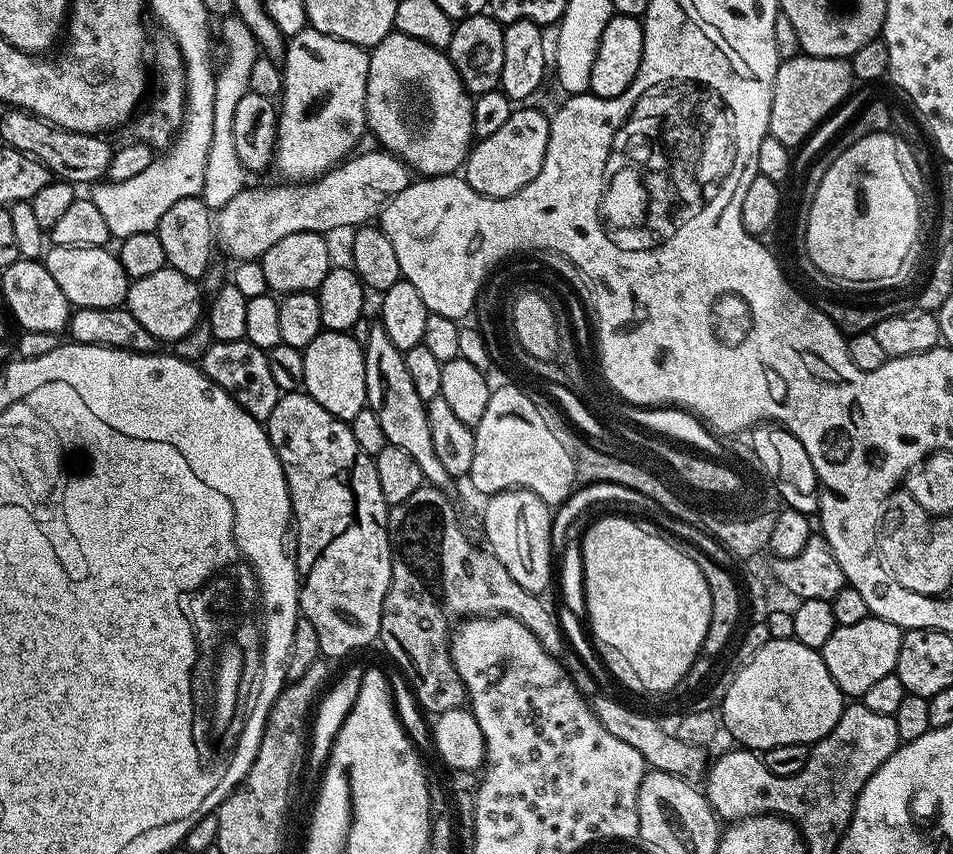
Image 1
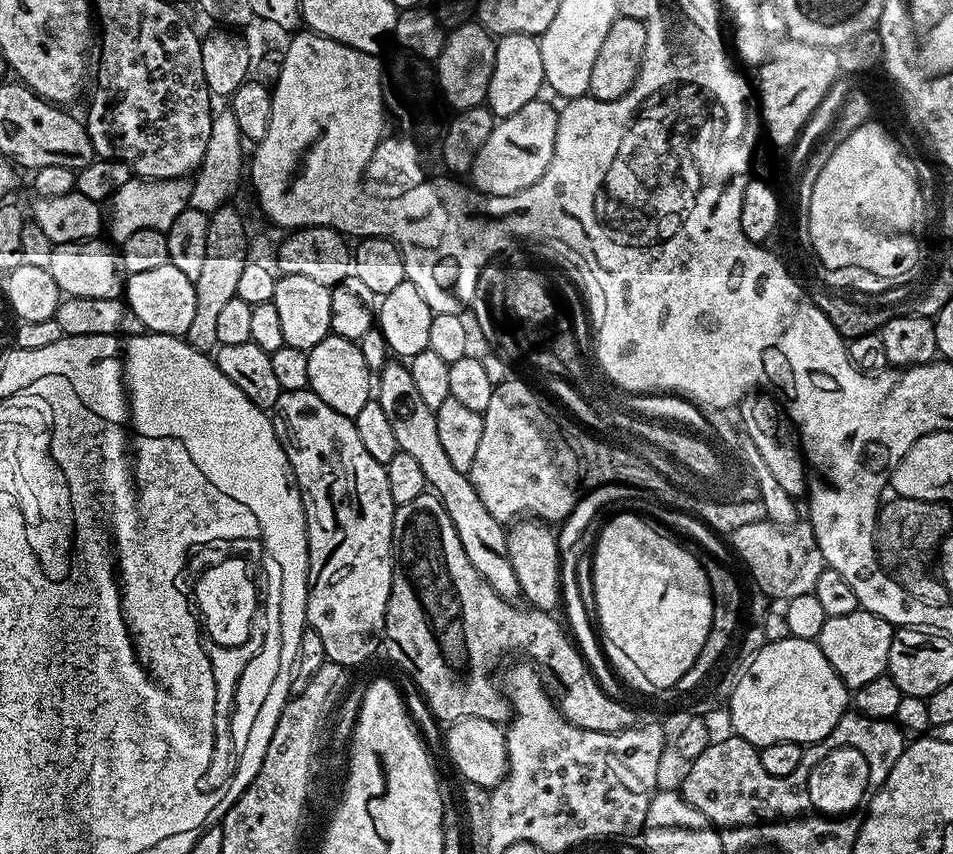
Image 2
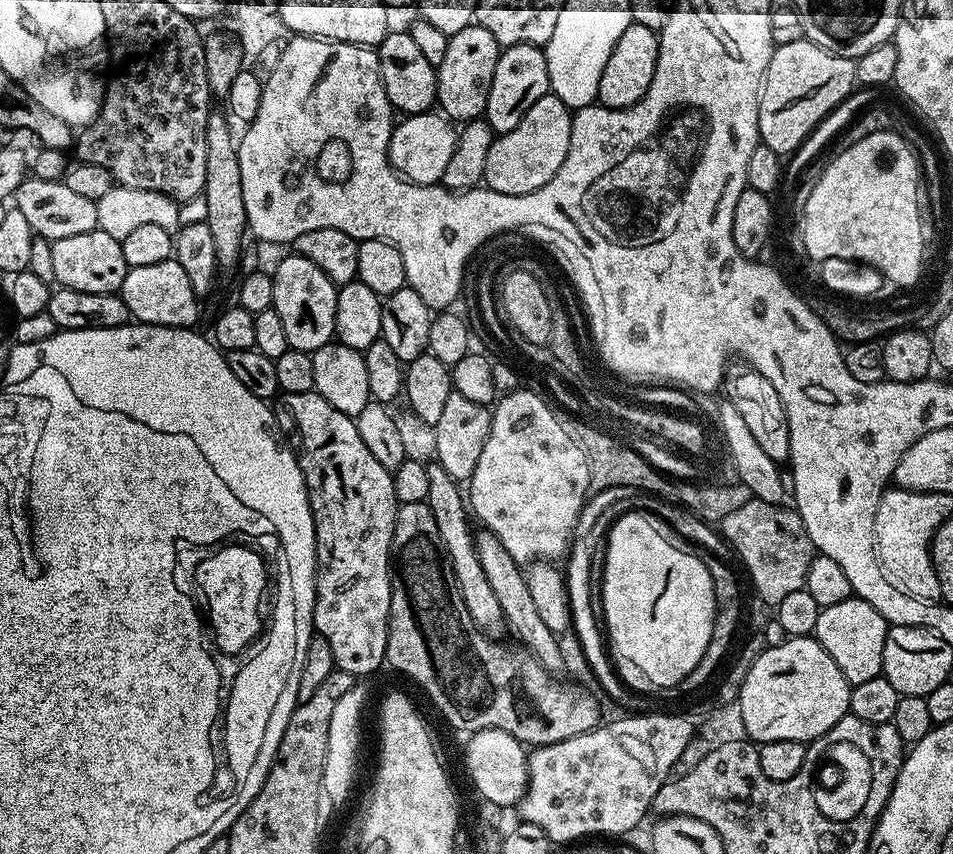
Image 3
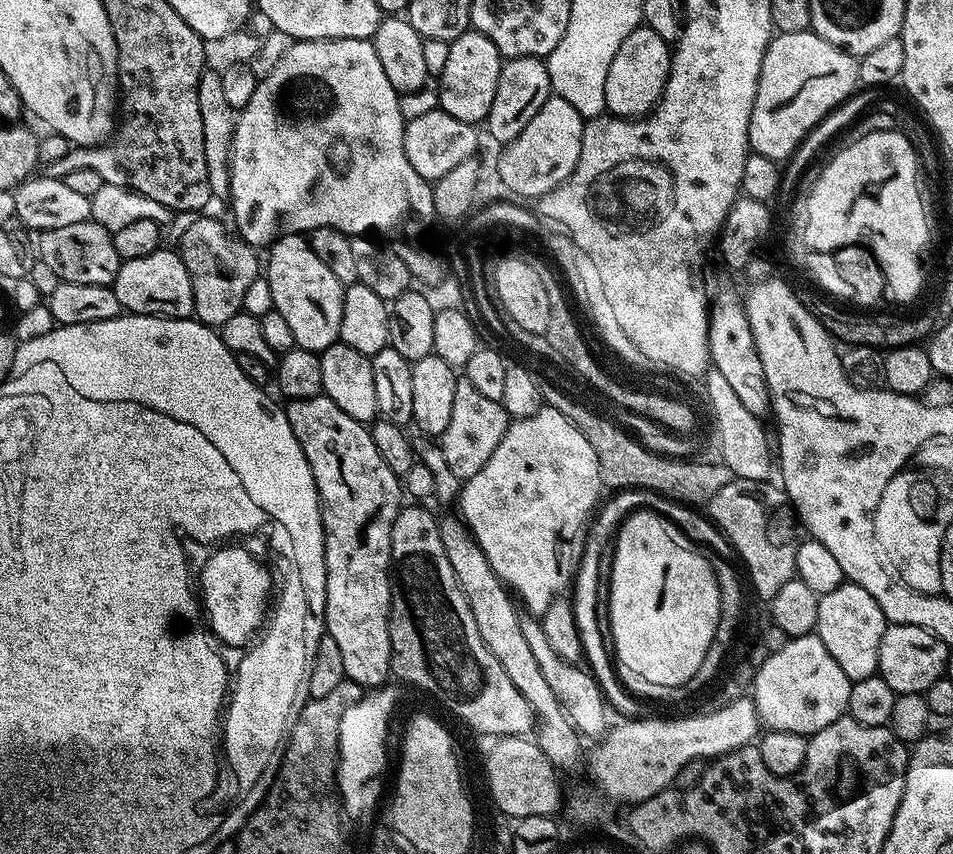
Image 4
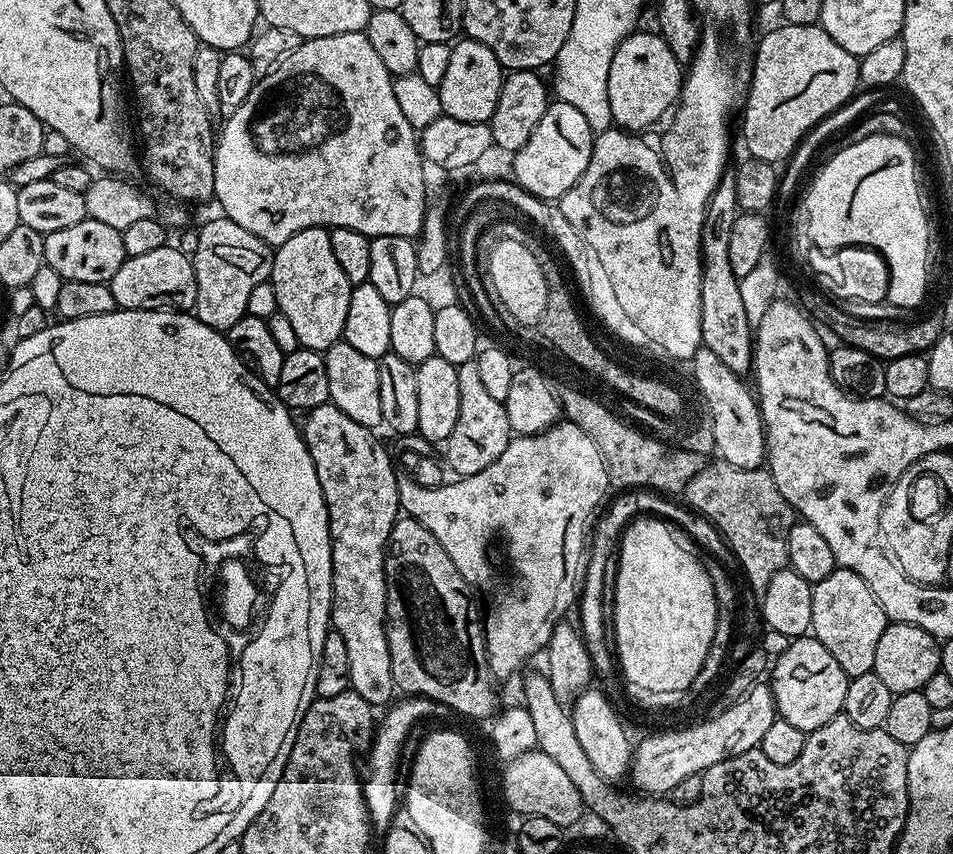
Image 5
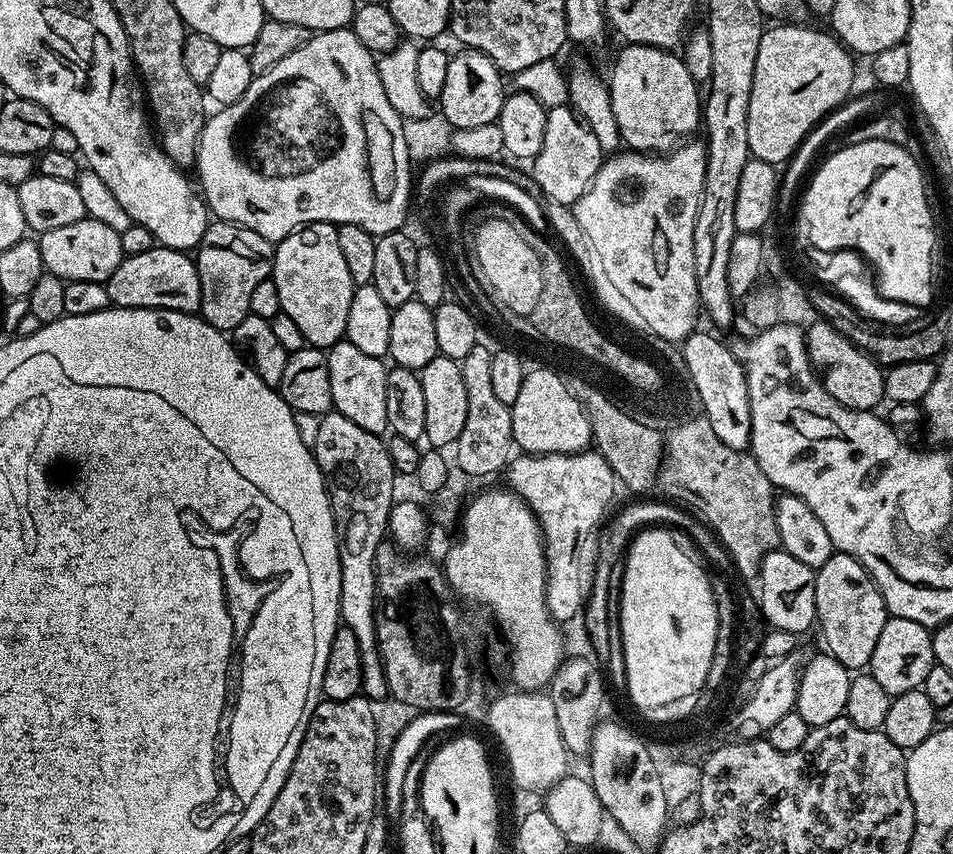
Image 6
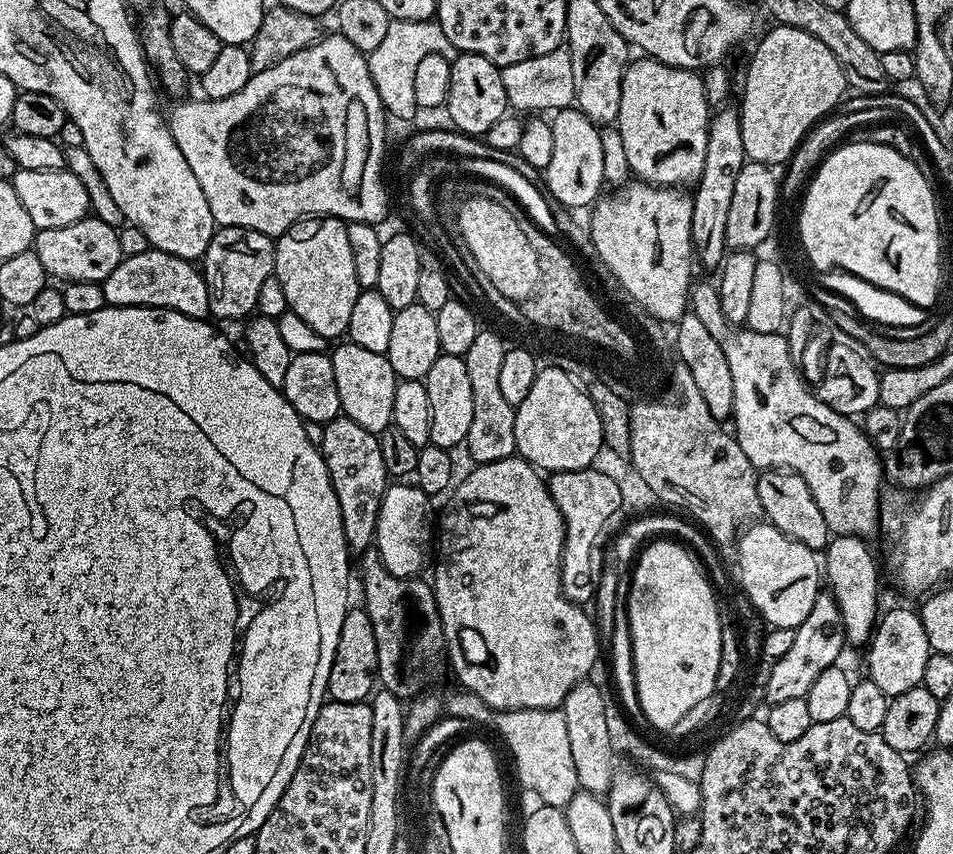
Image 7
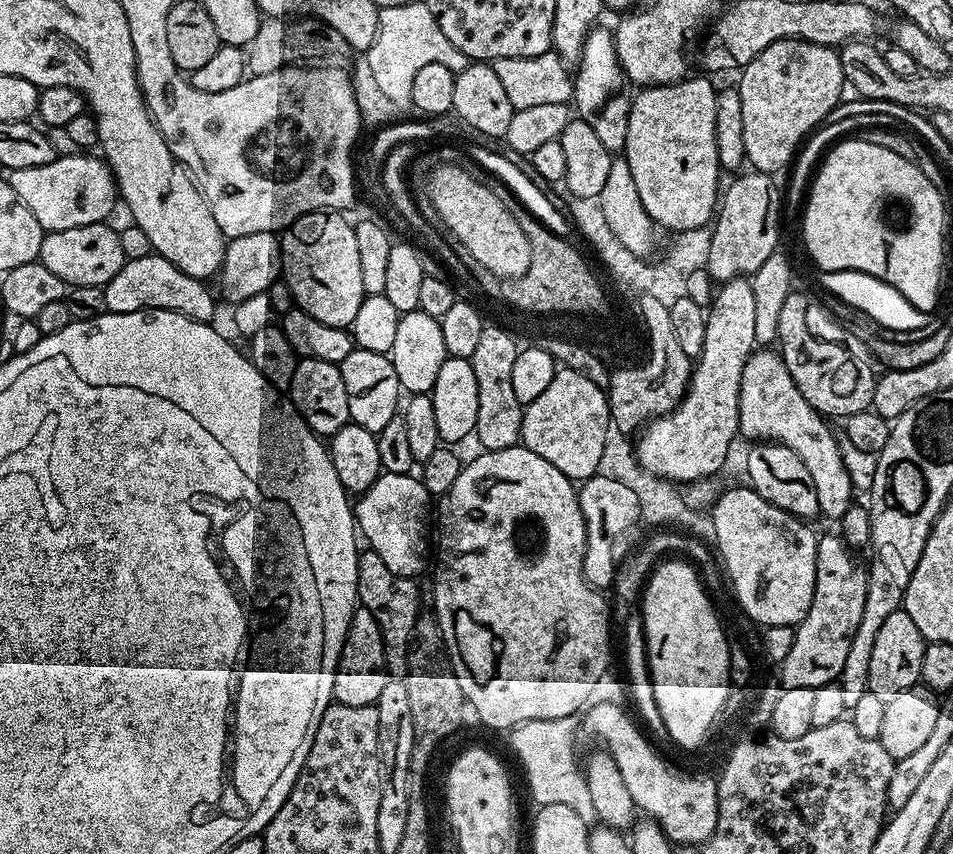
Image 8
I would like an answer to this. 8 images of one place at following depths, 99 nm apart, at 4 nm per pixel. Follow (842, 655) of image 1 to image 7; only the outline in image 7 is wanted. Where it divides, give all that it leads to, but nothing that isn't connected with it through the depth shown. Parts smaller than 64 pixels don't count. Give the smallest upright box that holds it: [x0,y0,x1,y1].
[822,535,881,645]

